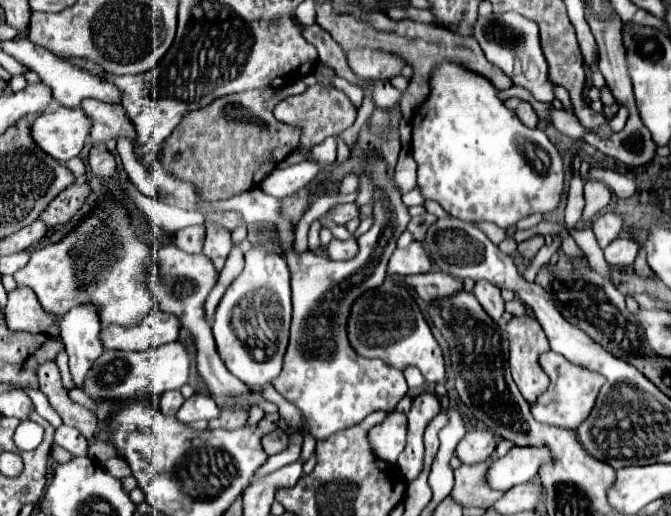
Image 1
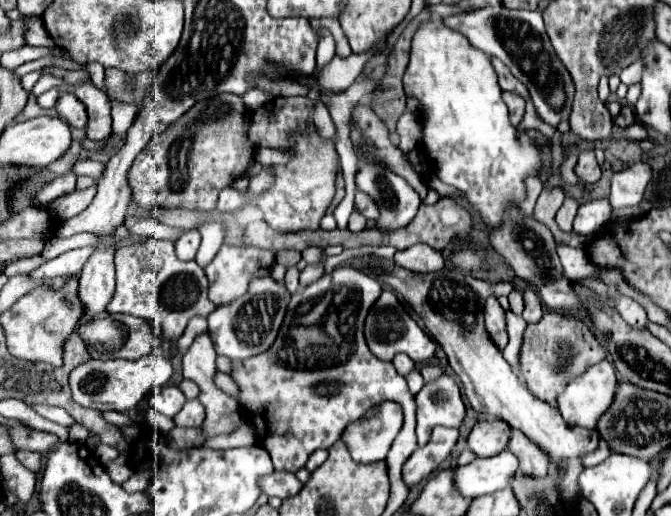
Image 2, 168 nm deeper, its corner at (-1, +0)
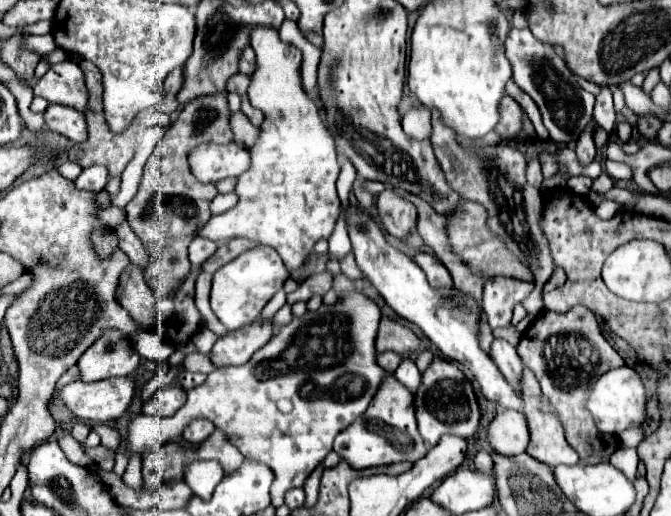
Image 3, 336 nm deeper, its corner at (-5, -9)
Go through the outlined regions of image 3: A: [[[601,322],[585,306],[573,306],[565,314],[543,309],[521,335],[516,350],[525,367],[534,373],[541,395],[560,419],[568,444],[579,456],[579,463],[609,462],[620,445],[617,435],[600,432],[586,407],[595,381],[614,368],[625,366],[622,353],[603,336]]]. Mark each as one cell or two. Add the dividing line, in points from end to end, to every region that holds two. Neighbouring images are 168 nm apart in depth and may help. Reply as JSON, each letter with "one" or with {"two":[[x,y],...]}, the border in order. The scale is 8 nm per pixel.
{"A":"one"}

